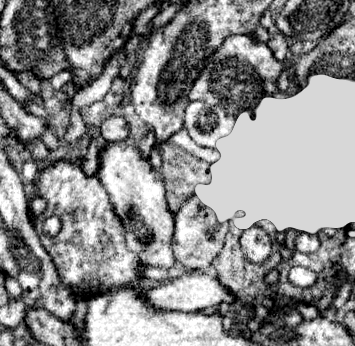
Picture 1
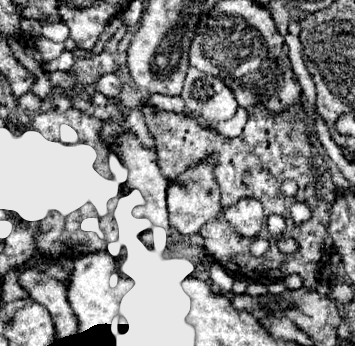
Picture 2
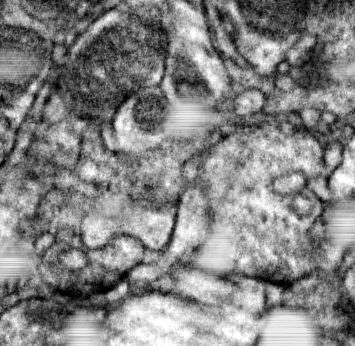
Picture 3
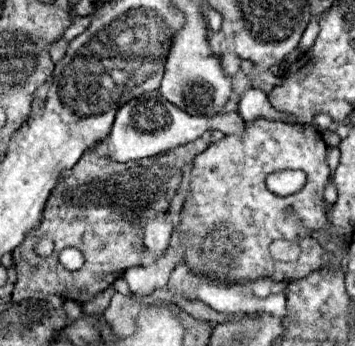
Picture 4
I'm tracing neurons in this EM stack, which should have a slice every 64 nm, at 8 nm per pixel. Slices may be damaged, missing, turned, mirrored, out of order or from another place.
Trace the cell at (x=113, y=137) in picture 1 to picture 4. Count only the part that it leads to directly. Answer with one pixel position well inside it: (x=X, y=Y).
(x=254, y=105)

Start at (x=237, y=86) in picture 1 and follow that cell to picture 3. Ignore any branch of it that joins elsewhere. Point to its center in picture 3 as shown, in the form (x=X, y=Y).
(x=125, y=48)

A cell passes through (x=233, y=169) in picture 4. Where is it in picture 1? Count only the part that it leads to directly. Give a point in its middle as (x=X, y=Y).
(x=90, y=253)

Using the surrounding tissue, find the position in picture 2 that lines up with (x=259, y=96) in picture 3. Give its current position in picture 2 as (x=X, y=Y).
(x=91, y=74)

